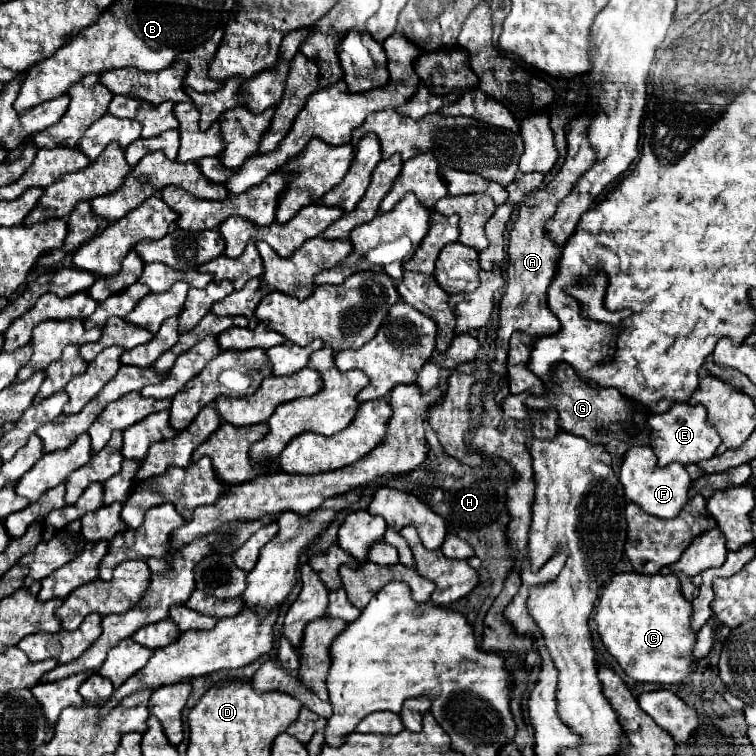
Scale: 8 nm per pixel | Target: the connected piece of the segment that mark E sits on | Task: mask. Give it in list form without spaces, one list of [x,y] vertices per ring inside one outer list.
[[[676,402],[668,412],[654,414],[648,418],[650,428],[650,446],[658,458],[658,466],[666,466],[670,462],[690,464],[708,460],[714,456],[716,448],[720,446],[718,432],[714,430],[714,424],[708,420],[708,410],[702,404],[688,404],[688,402]]]

